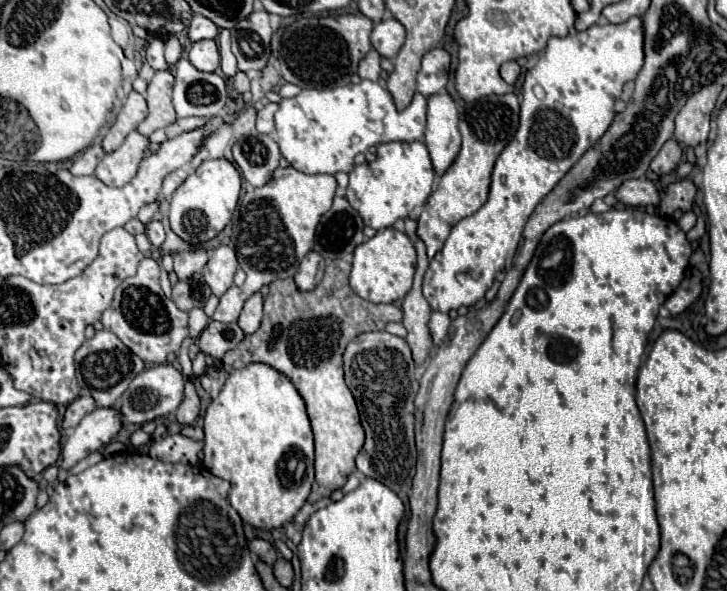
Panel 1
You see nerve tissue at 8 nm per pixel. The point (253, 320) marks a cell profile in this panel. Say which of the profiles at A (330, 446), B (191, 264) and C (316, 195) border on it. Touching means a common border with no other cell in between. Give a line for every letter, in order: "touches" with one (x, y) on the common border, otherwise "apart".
A: touches (260, 320)
B: apart
C: touches (245, 302)

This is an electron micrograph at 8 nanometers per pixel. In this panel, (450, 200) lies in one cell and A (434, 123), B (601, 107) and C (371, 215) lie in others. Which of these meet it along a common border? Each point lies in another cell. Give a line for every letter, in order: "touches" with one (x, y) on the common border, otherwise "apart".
A: touches (458, 150)
B: touches (489, 183)
C: touches (430, 194)

